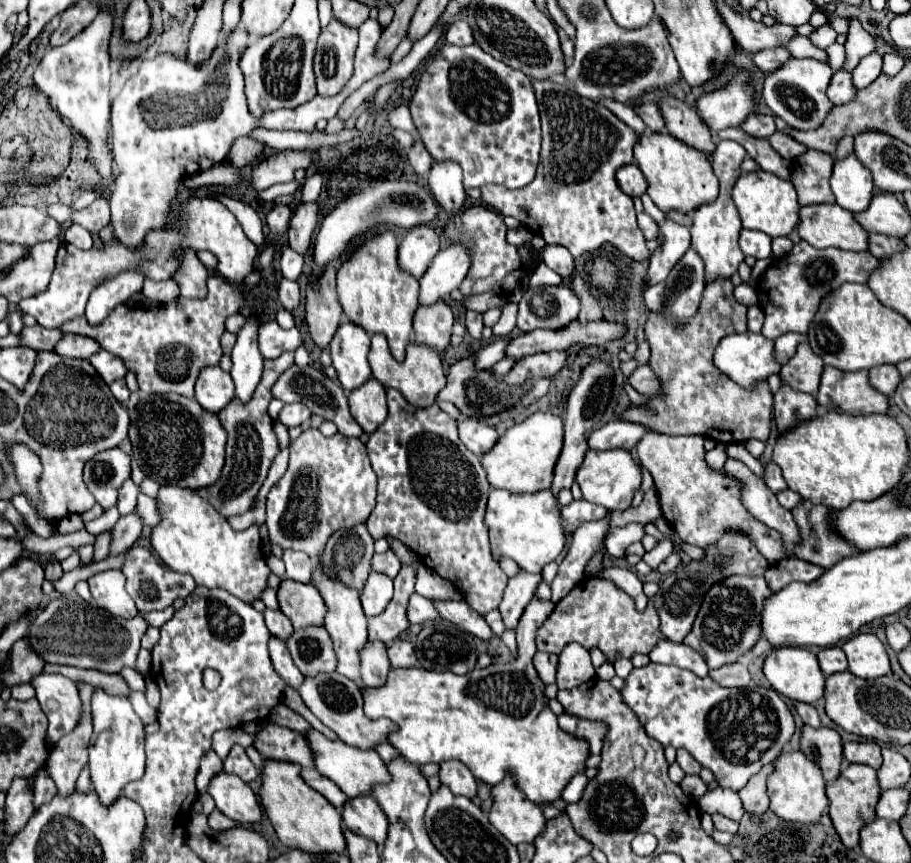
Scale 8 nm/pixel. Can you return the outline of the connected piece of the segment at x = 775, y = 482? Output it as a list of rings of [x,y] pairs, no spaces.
[[[768,463],[764,481],[766,481],[766,485],[768,485],[774,493],[780,493],[780,491],[786,491],[786,489],[788,489],[788,487],[786,487],[786,481],[784,481],[784,477],[782,477],[782,473],[780,473],[780,467],[778,467],[776,463]]]

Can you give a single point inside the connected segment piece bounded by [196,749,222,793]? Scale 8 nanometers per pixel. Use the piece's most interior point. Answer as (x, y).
(211, 763)

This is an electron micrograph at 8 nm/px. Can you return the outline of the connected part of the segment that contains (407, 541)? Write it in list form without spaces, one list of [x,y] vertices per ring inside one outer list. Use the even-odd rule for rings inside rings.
[[[400,391],[386,393],[388,393],[388,417],[374,433],[370,433],[370,439],[366,443],[372,469],[378,475],[378,503],[372,515],[368,517],[366,527],[374,539],[392,535],[394,539],[402,541],[408,549],[412,549],[420,557],[420,561],[426,567],[442,575],[442,579],[454,583],[454,587],[458,587],[464,601],[474,611],[486,615],[488,611],[498,609],[498,603],[502,601],[508,583],[506,573],[492,557],[488,531],[484,523],[486,497],[490,491],[486,471],[480,459],[474,453],[470,453],[460,441],[456,421],[444,411],[440,411],[438,405],[426,409],[410,407],[410,403],[402,399]]]

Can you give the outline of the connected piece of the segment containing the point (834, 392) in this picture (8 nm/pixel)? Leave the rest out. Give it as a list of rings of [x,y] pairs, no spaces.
[[[824,367],[816,403],[822,411],[838,411],[846,415],[870,415],[886,413],[888,397],[870,387],[868,371],[846,373],[834,367]]]

